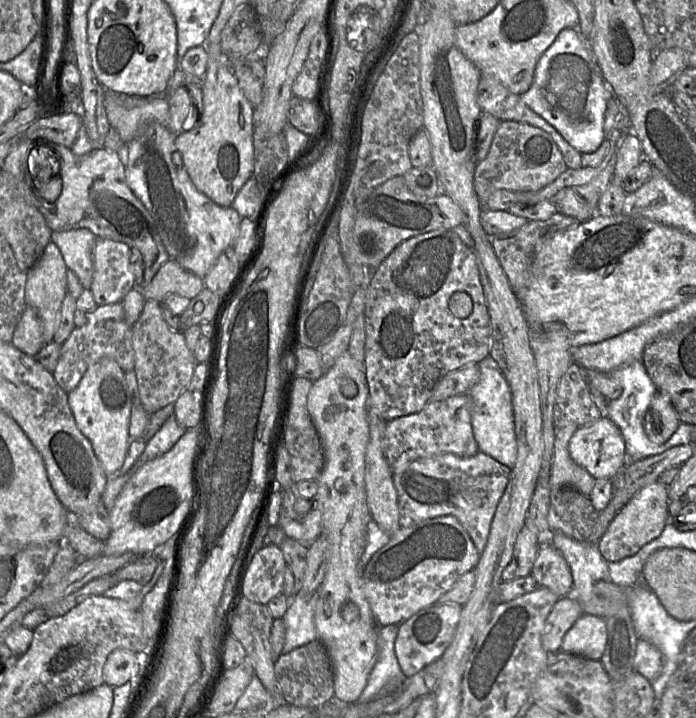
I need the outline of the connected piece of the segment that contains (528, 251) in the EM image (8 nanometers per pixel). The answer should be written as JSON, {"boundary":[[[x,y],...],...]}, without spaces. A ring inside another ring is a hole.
{"boundary":[[[558,212],[547,220],[531,221],[513,232],[491,236],[495,253],[509,279],[512,291],[519,301],[525,296],[542,242],[552,234],[574,227],[579,223],[573,216]]]}

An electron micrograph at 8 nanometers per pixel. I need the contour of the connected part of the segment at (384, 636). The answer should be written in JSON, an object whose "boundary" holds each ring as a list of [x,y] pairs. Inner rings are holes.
{"boundary":[[[388,624],[379,628],[378,630],[378,655],[376,662],[369,674],[367,685],[359,698],[363,702],[369,702],[375,698],[378,693],[390,682],[404,683],[408,678],[403,673],[395,653],[395,640],[398,632],[398,626],[399,625],[396,624]]]}

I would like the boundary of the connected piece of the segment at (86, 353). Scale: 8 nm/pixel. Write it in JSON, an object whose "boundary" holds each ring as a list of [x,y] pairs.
{"boundary":[[[120,303],[97,305],[87,322],[75,327],[61,344],[61,353],[53,377],[58,385],[69,394],[80,383],[87,369],[103,358],[115,360],[124,372],[134,370],[135,353],[132,345],[132,325],[125,320],[125,311]]]}

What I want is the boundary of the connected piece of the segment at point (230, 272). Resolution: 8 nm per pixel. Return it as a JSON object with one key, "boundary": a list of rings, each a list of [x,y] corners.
{"boundary":[[[233,247],[225,249],[203,279],[205,287],[221,299],[239,269],[239,260]]]}

